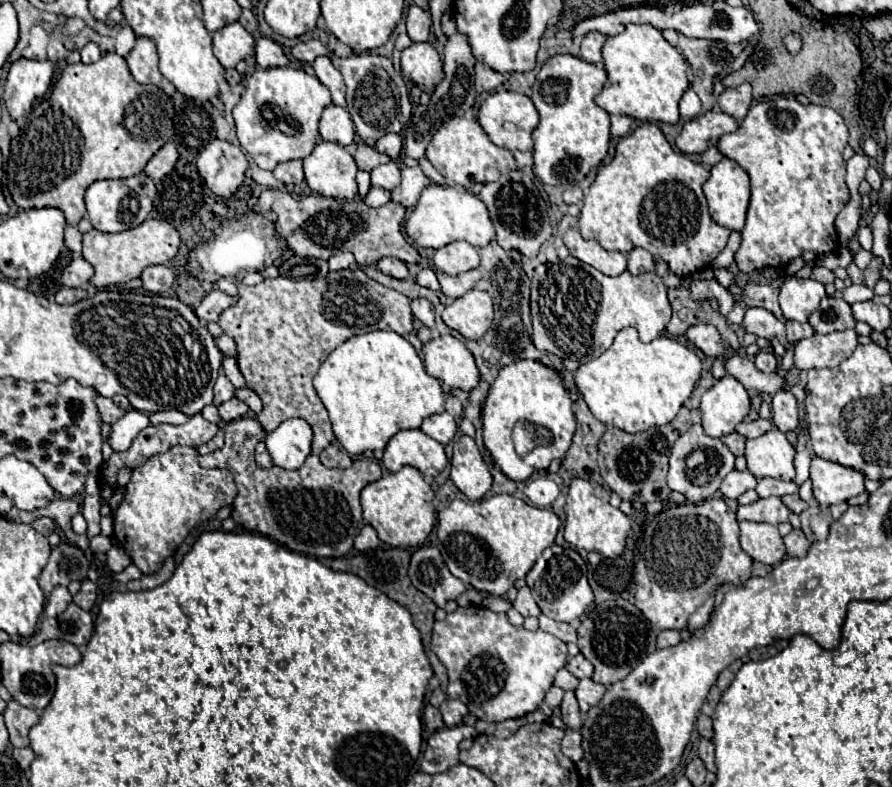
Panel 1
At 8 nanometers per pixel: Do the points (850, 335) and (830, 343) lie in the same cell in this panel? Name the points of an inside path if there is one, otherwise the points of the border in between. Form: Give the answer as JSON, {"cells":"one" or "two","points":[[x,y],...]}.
{"cells":"one","points":[[843,346]]}

